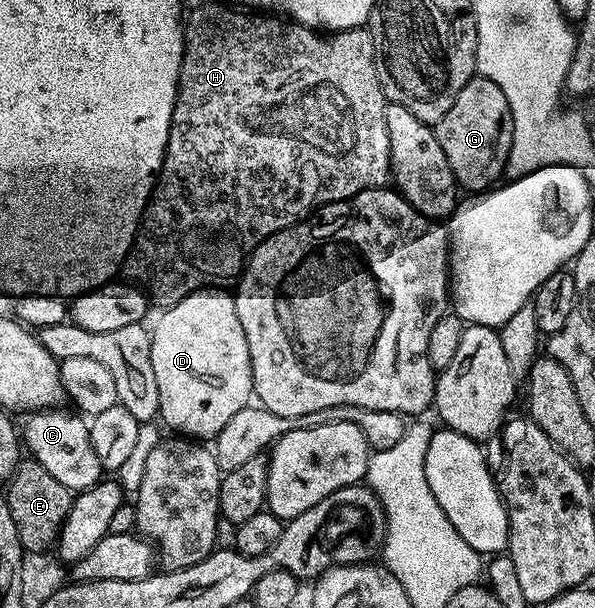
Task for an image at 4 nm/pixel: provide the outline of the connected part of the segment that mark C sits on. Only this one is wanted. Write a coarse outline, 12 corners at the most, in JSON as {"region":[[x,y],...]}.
{"region":[[46,409],[20,420],[24,450],[76,493],[103,468],[80,414]]}

